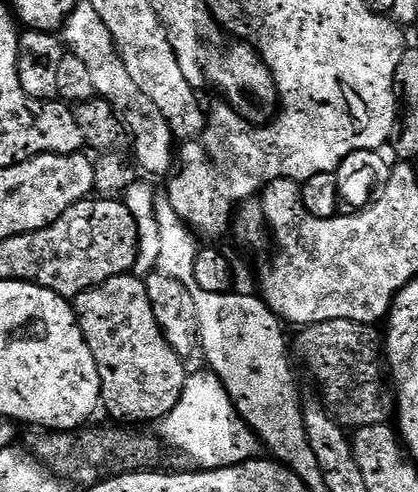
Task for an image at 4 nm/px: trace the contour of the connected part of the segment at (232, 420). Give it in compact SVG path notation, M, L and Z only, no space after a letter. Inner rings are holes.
M202 369L196 373L188 374L187 384L181 393L181 401L166 415L165 418L158 420L157 435L168 448L176 447L185 458L188 464L204 471L216 471L222 467L229 467L232 463L246 463L247 460L256 458L261 451L261 440L248 423L245 422L239 413L225 385L216 377L214 371Z

